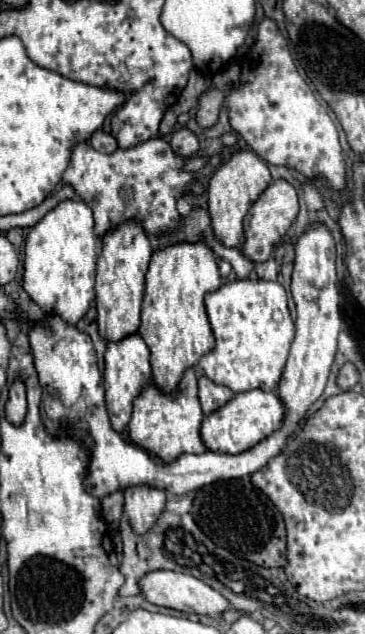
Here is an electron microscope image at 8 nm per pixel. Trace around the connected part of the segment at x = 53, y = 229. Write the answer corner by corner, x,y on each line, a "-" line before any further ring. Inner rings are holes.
67,199
51,209
25,241
23,289
45,311
57,313
69,325
87,313
95,299
95,265
97,265
97,235
93,233
93,211
83,201

